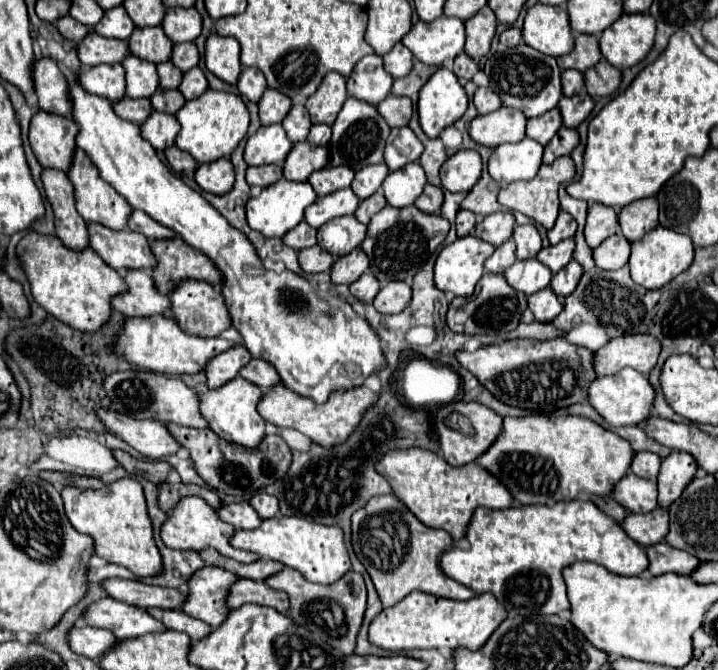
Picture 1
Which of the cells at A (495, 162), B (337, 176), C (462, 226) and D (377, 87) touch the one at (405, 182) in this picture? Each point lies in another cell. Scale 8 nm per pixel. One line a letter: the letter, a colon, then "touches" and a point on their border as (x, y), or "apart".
A: apart
B: apart
C: apart
D: apart

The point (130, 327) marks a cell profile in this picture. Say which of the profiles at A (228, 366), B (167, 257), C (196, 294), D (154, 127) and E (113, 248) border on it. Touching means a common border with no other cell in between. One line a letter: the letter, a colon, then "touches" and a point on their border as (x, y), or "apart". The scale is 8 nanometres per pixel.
A: touches (218, 355)
B: apart
C: touches (190, 333)
D: apart
E: apart

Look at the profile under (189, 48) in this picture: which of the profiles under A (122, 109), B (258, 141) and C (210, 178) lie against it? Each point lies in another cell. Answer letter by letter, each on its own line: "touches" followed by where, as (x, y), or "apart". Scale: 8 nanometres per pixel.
A: apart
B: apart
C: apart

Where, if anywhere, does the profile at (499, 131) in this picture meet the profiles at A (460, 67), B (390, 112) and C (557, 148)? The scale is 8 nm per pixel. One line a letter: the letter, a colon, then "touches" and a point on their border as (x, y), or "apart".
A: apart
B: apart
C: apart

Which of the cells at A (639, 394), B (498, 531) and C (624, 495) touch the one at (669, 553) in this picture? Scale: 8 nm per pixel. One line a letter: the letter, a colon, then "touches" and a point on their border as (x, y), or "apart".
A: apart
B: touches (647, 559)
C: apart

